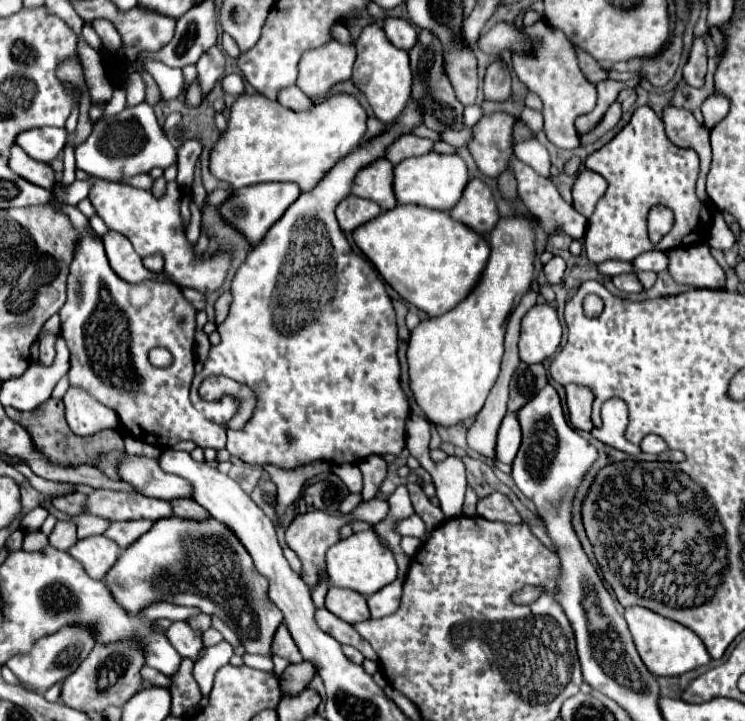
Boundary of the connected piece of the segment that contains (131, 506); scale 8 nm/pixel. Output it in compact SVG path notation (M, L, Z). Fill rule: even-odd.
M94 489L88 495L86 513L102 517L106 521L128 521L128 519L162 519L172 515L168 501L150 499L140 493Z

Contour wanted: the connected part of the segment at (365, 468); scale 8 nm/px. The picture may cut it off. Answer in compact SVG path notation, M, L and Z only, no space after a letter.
M372 455L363 459L359 468L363 475L362 499L368 501L375 497L382 481L387 474L387 463L378 455Z

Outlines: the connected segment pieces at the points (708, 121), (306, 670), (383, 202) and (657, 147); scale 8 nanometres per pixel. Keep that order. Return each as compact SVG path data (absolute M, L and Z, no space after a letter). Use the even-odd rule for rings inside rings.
M710 95L704 105L702 105L702 113L704 113L704 127L712 129L716 123L720 123L726 113L728 113L728 99L724 99L722 95Z
M310 661L288 665L286 671L282 673L282 681L280 681L282 693L286 693L286 695L300 693L302 689L306 689L306 685L312 681L314 675L316 675L316 667Z
M378 159L358 171L352 185L352 193L376 201L382 209L394 209L398 201L392 189L392 173L394 165L388 159Z
M638 107L630 123L608 145L592 153L584 165L590 171L600 173L608 183L606 193L600 197L592 217L588 219L588 229L584 235L590 261L632 261L646 251L666 251L700 243L702 233L703 242L708 240L712 213L694 191L698 177L698 155L670 143L664 133L662 119L650 107ZM656 205L668 207L674 213L674 227L658 245L650 245L646 217Z

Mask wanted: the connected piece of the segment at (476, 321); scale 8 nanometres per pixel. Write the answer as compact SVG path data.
M514 213L488 233L492 247L476 289L452 311L422 321L408 341L408 375L414 401L430 423L454 427L474 417L496 383L504 355L506 321L534 283L534 221Z

